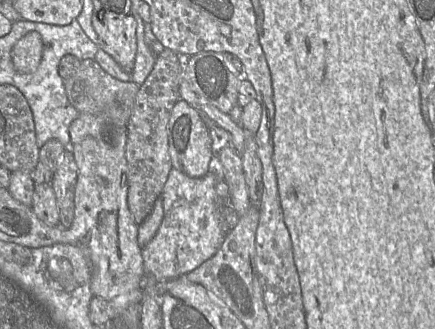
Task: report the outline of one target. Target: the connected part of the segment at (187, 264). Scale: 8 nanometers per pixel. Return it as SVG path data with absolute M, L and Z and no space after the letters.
M215 166L206 175L199 178L190 177L185 173L183 173L182 171L179 171L175 168L172 168L170 170L168 179L161 193L161 197L163 199L163 206L164 206L164 217L162 223L157 233L153 237L153 239L142 249L143 266L144 266L146 277L152 277L153 281L168 281L173 278L184 276L185 274L188 274L194 269L196 269L197 267L199 267L202 263L207 261L218 251L226 234L226 232L223 229L223 217L222 217L221 207L216 191L216 185L218 180L219 180L219 176L218 176L218 172L215 170Z

